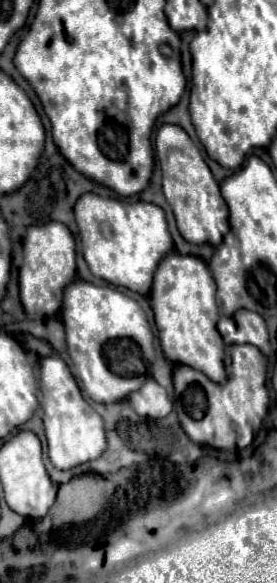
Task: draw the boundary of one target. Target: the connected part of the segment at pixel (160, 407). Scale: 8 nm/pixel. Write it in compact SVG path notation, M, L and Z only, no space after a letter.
M147 379L147 383L135 393L131 393L127 401L143 417L159 419L171 413L171 401L167 397L167 391L155 379Z

